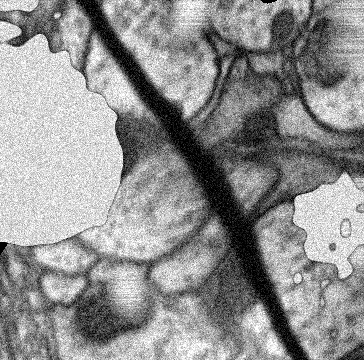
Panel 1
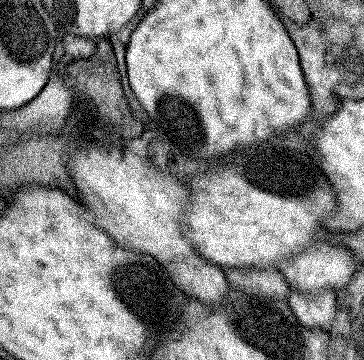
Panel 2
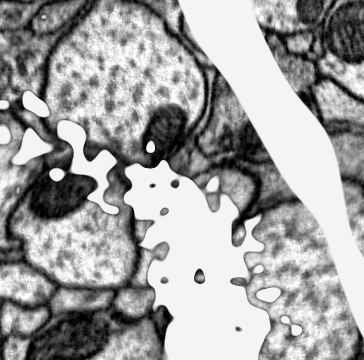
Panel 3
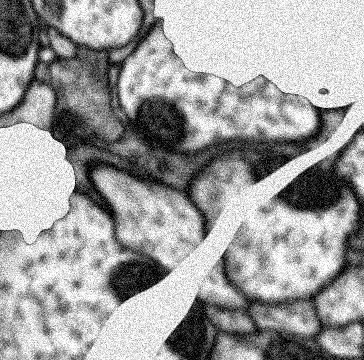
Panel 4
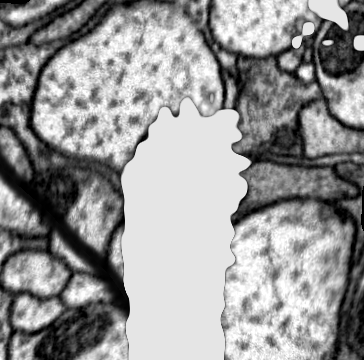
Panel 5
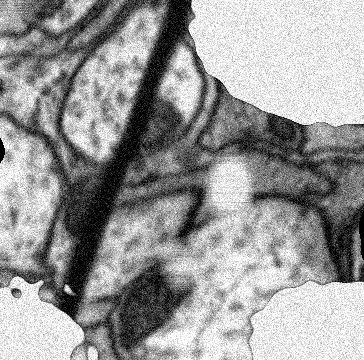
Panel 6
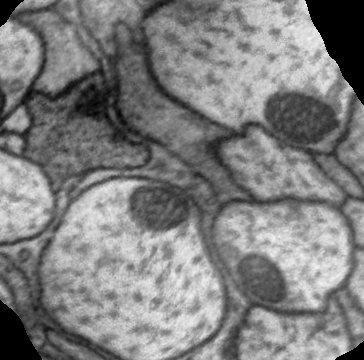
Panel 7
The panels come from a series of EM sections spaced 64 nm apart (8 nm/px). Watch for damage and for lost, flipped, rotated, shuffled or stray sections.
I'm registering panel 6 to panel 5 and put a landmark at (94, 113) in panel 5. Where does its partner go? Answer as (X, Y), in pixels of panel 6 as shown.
(123, 114)

